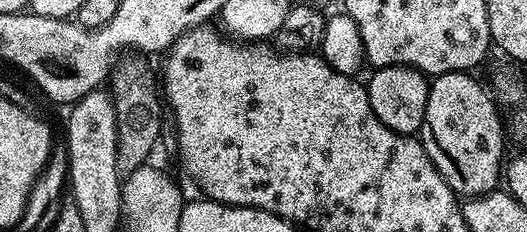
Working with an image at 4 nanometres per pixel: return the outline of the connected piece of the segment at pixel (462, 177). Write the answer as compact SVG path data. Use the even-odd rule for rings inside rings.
M471 71L451 72L435 77L429 83L426 118L418 133L430 162L434 162L438 174L442 174L444 181L460 198L493 191L499 180L501 183L502 165L506 160L506 124L502 116L500 120L497 101L492 101L487 90L472 76L475 75Z

